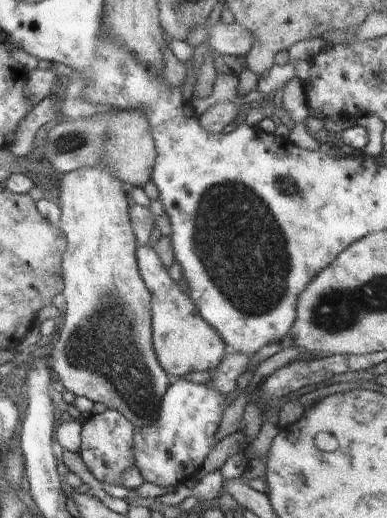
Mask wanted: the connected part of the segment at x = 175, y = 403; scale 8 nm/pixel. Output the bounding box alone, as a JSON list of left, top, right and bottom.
[133,378,229,488]

